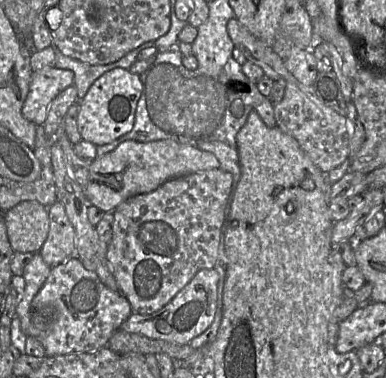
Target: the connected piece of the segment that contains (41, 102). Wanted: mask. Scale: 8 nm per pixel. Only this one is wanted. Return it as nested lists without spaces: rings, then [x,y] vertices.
[[[55,66],[32,72],[29,93],[22,107],[23,116],[35,125],[43,125],[54,98],[74,83],[74,74]]]

